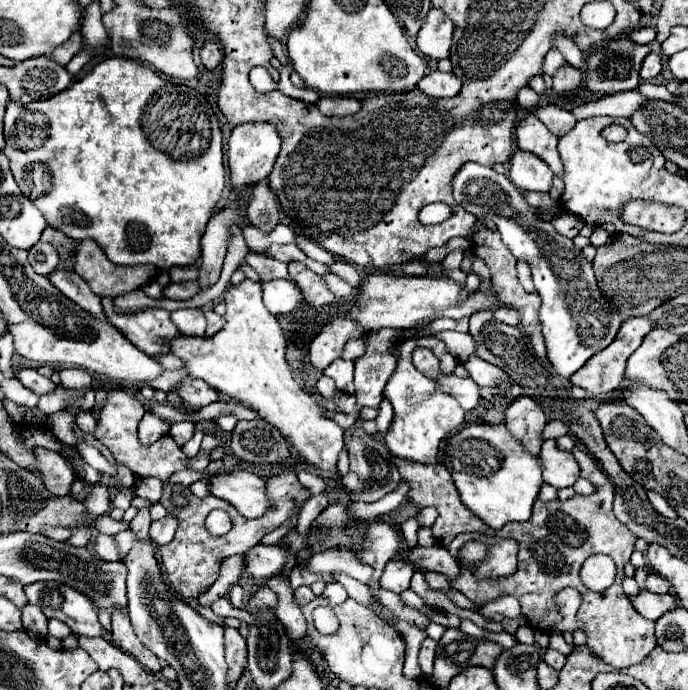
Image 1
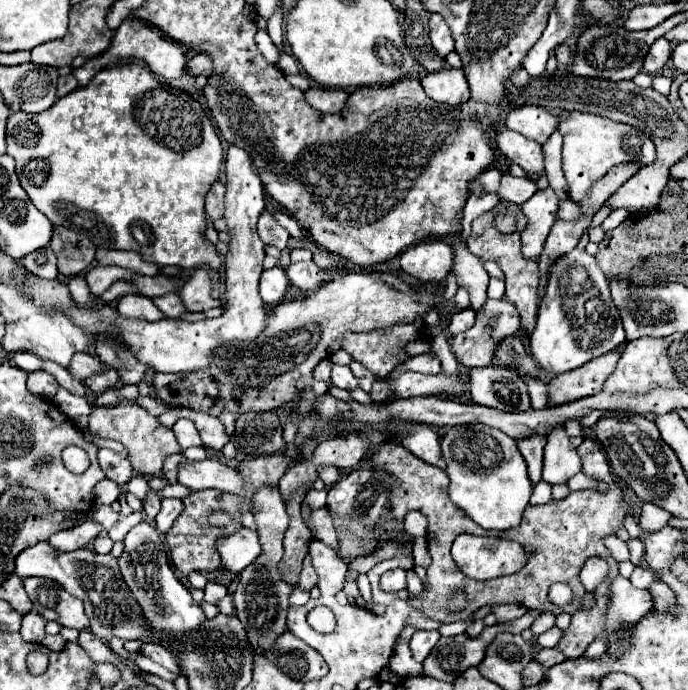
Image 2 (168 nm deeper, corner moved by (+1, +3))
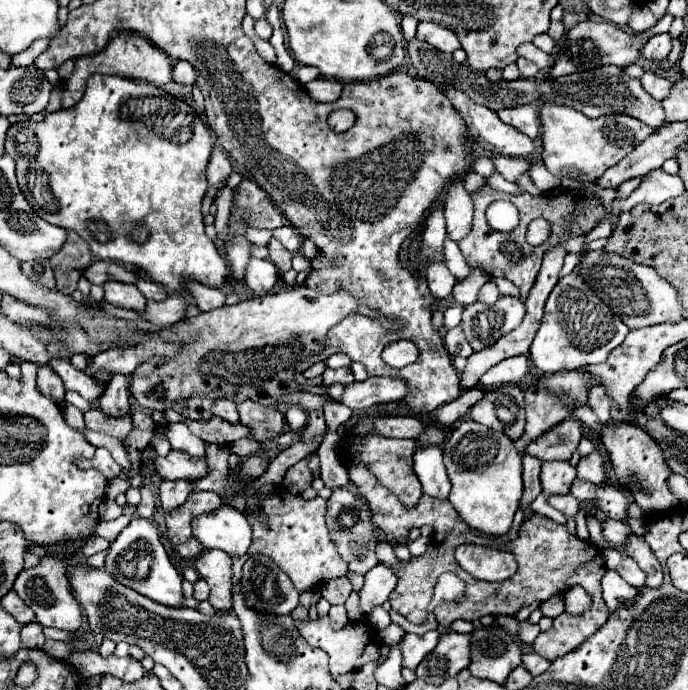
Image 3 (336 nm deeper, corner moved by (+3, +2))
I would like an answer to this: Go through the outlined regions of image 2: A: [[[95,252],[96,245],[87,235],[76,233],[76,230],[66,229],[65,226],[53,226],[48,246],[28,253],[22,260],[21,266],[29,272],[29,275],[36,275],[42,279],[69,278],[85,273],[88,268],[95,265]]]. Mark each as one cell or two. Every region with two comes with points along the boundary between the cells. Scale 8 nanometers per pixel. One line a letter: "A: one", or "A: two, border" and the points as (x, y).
A: two, border (47, 246), (56, 257), (56, 265), (60, 276)

